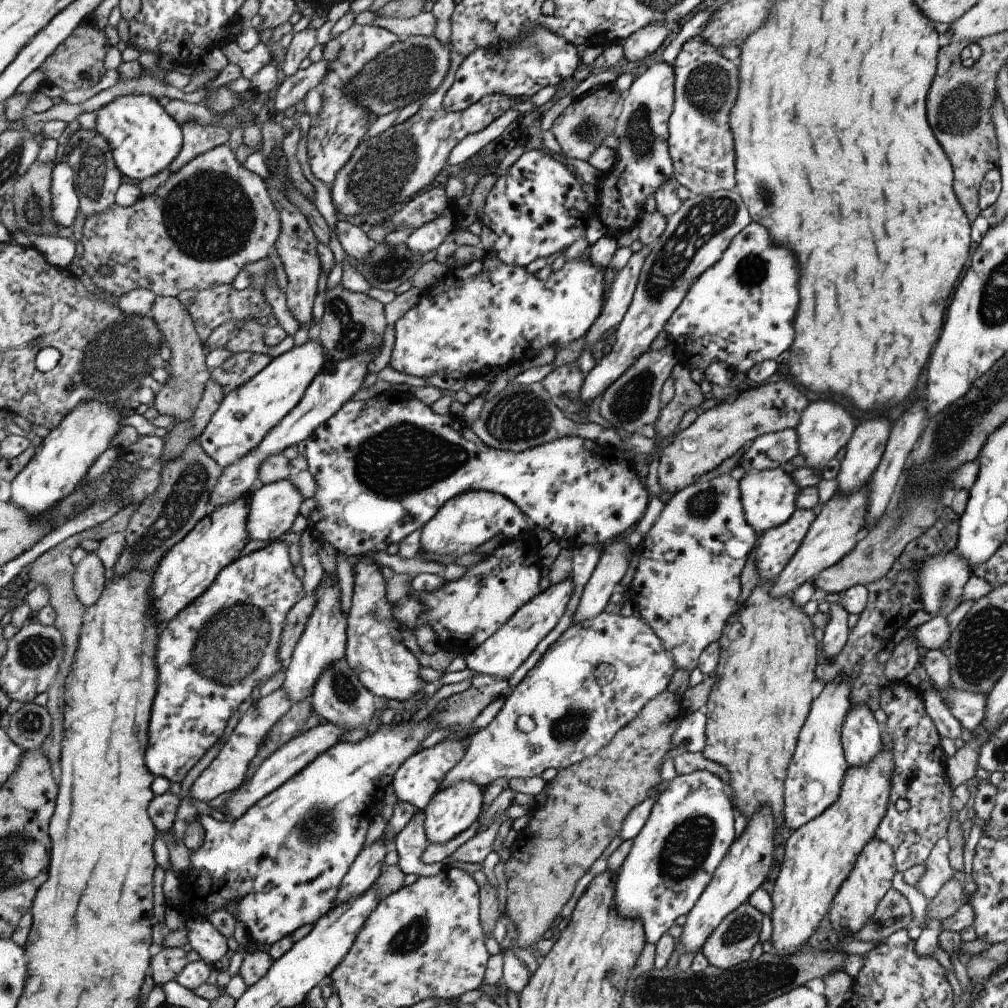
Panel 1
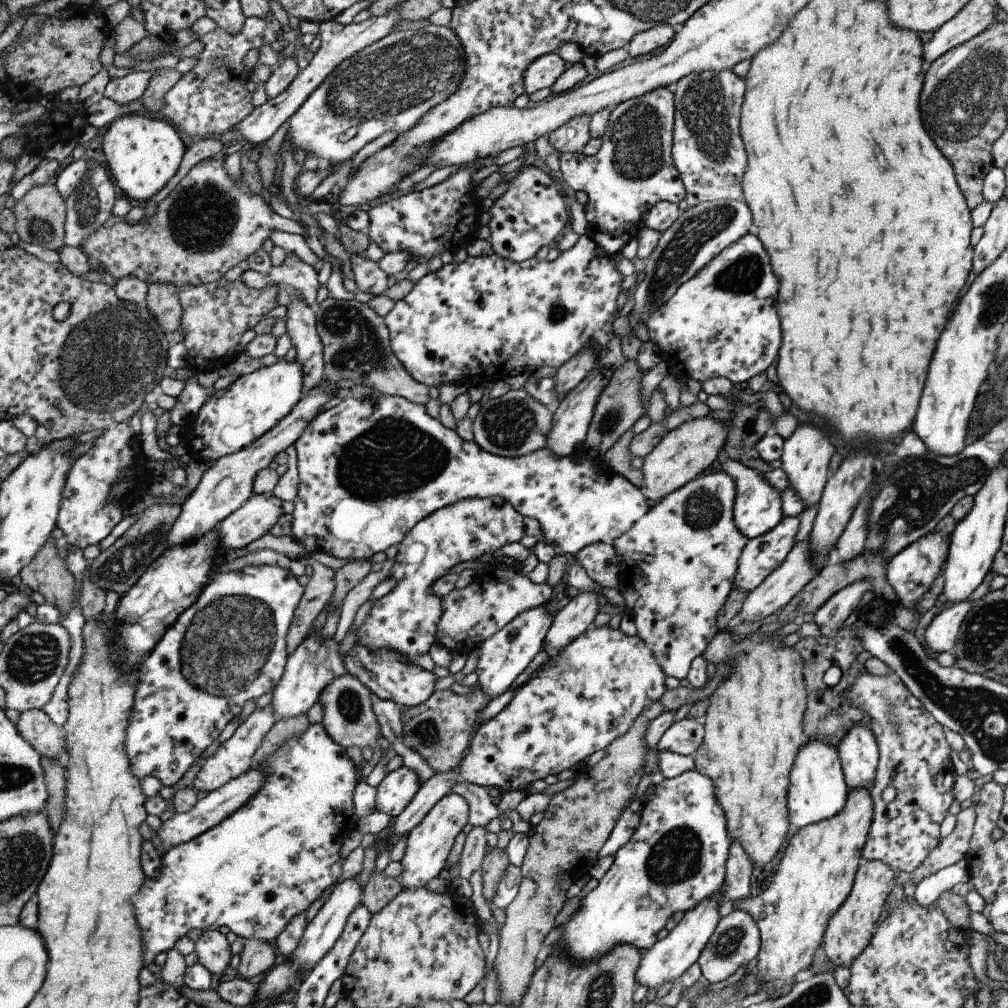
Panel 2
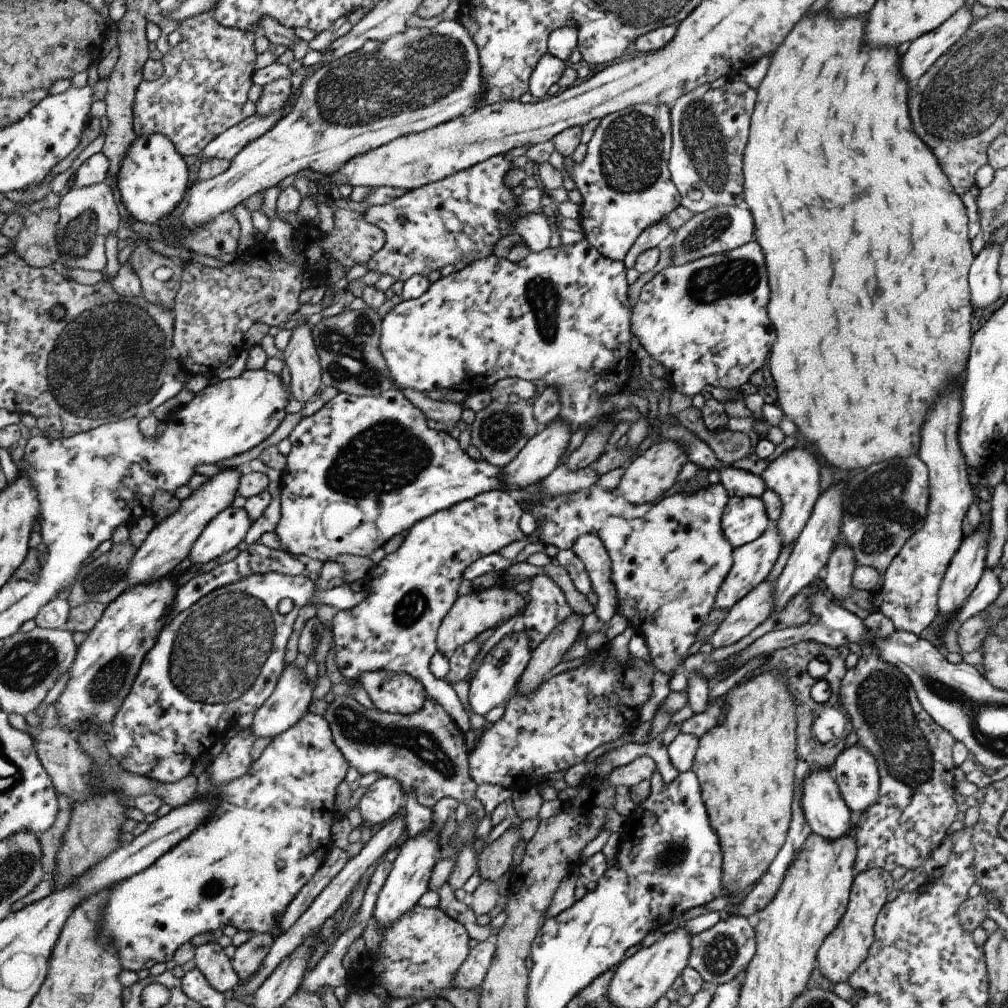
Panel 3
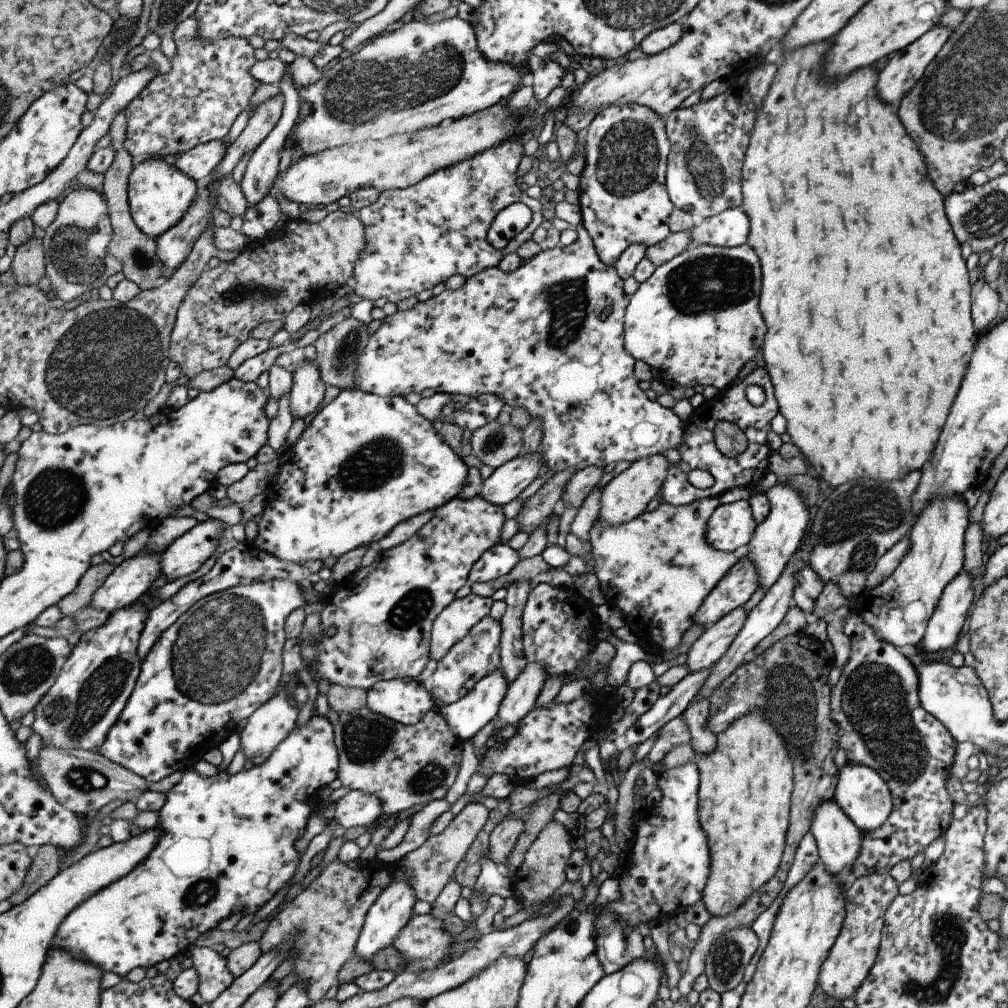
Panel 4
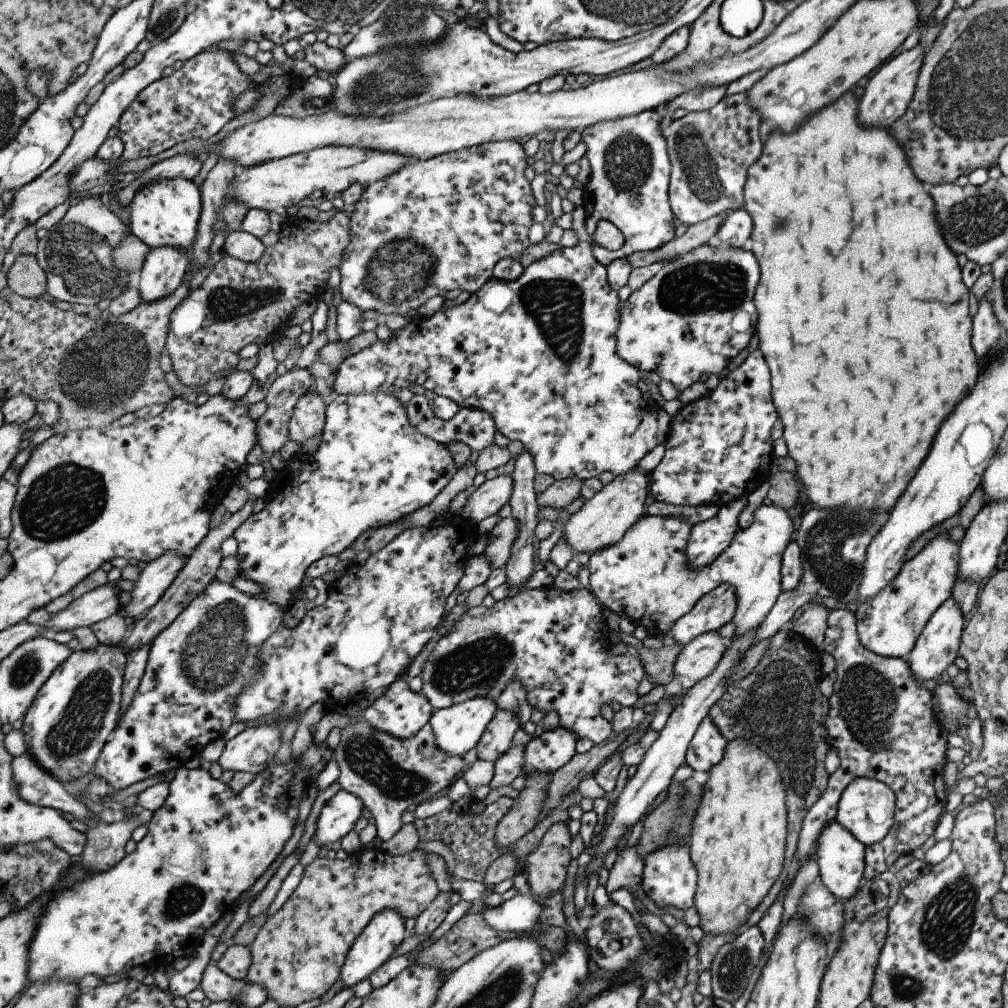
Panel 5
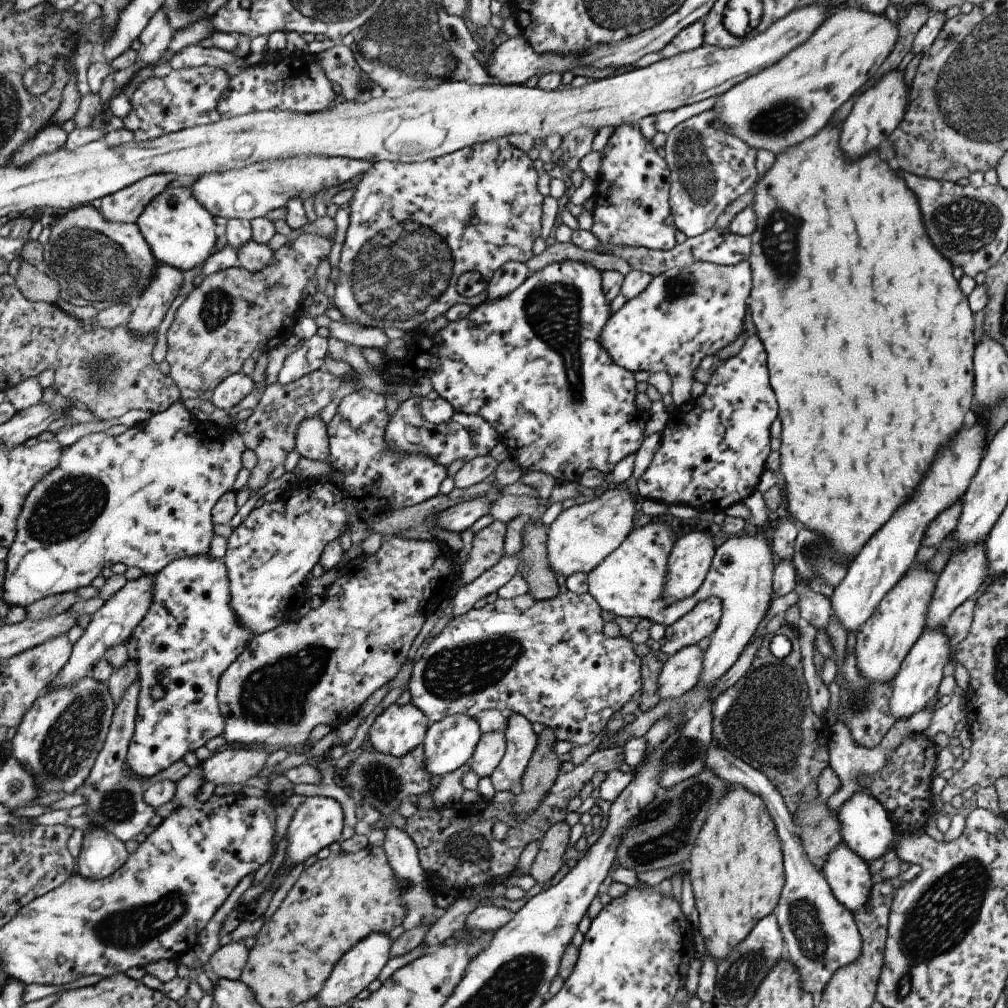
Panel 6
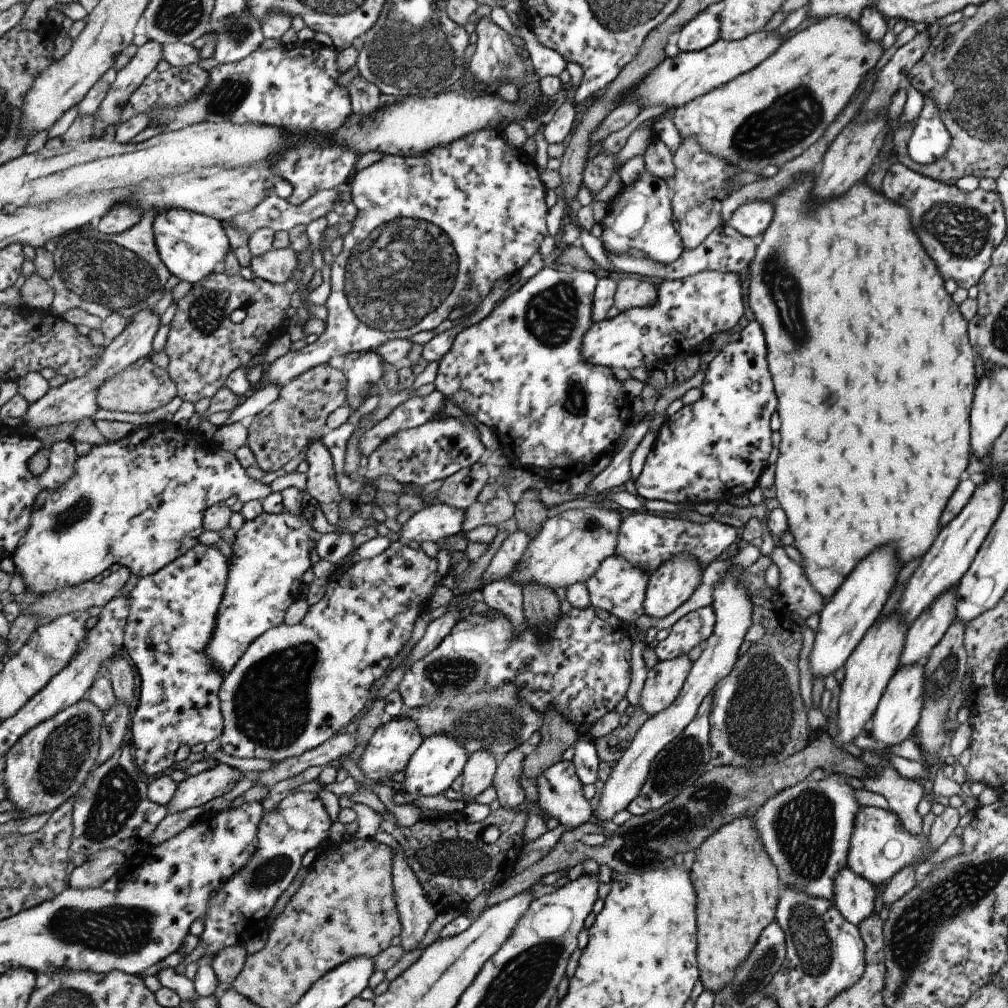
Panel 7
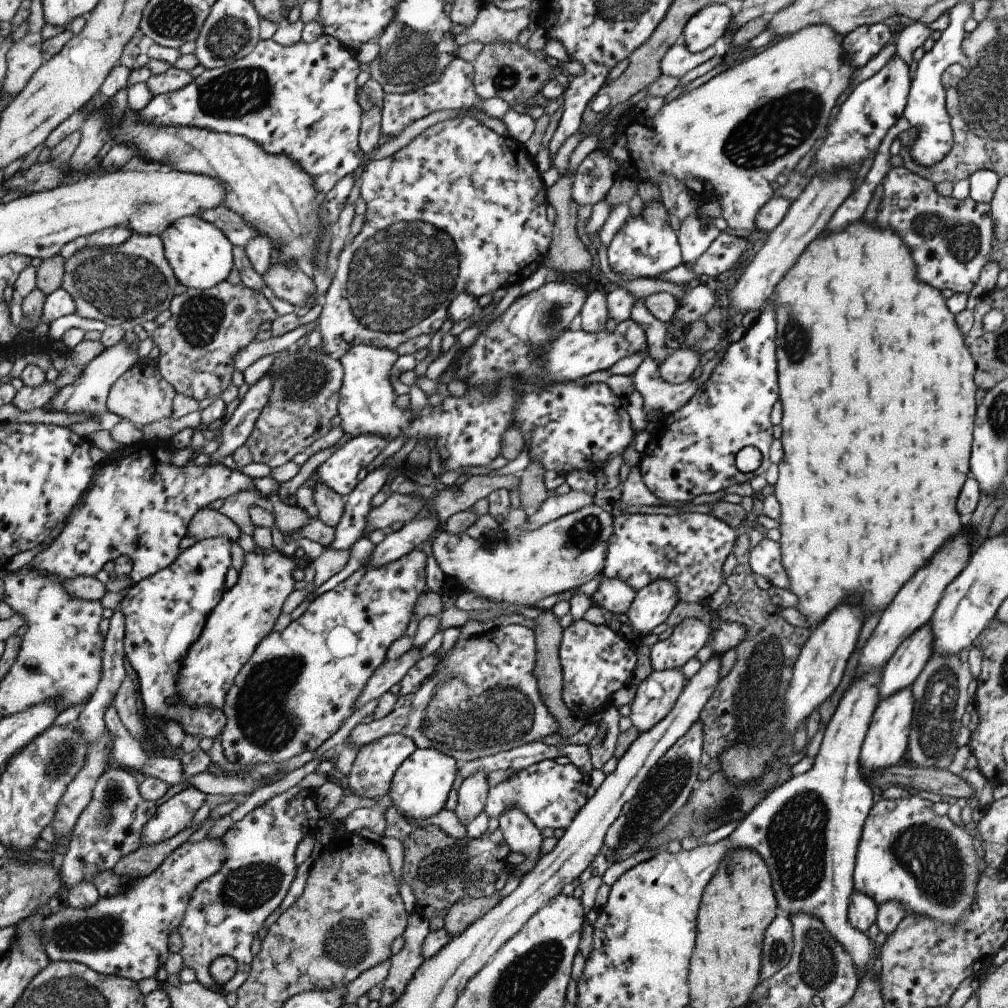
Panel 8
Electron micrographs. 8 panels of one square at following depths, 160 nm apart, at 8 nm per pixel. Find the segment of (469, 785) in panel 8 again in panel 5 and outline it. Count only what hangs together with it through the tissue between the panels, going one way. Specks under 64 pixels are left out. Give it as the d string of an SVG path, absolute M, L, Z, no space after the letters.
M498 709L479 739L478 759L495 762L509 748L509 742L518 725L518 716L511 711Z

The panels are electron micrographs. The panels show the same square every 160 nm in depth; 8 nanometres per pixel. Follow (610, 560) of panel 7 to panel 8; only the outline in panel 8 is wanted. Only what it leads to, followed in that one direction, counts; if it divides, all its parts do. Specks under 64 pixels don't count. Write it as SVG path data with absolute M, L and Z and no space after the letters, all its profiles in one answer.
M602 572L598 577L599 584L596 591L589 596L592 604L612 615L626 614L634 599L634 590L620 578L607 578Z

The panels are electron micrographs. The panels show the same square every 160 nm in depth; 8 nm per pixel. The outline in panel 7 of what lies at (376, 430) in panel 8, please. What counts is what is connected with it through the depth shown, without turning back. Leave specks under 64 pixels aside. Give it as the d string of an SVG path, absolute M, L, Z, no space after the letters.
M375 351L354 352L341 359L348 378L348 400L352 412L367 398L369 384L380 386L385 360Z

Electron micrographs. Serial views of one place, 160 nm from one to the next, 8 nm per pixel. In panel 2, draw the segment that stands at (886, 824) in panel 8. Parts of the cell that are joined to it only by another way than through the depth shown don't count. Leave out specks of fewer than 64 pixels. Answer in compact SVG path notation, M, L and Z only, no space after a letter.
M855 723L835 747L848 788L870 788L878 763L878 746L872 730L865 724Z

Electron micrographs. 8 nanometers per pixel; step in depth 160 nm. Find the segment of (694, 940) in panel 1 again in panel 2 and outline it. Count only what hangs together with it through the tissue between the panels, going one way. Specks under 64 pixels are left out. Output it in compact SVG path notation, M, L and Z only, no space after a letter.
M717 892L707 900L703 899L697 903L692 909L685 911L682 918L663 939L655 941L644 954L641 954L634 980L639 985L647 986L648 989L658 988L662 982L677 981L678 976L681 976L698 959L699 953L713 934L721 918L719 906L722 902L723 900Z

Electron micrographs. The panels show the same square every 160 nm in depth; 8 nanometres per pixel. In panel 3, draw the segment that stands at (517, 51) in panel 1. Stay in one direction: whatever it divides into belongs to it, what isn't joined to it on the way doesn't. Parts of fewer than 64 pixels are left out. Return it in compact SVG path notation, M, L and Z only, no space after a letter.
M546 52L531 71L528 80L529 94L535 98L541 98L547 92L547 88L559 80L563 70L565 70L563 61Z

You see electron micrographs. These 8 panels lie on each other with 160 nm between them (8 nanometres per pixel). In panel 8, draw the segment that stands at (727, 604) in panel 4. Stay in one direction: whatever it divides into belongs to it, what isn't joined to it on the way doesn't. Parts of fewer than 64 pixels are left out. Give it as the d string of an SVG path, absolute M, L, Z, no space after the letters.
M683 619L668 638L657 641L649 647L650 663L653 671L670 668L681 669L681 666L697 654L710 638L710 627L704 619Z

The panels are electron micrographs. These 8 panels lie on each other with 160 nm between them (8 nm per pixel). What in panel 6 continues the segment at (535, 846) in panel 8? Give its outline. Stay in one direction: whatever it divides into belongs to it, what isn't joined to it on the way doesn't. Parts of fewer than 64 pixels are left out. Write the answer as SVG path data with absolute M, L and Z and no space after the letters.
M518 712L505 713L504 737L506 747L499 764L491 771L490 778L494 792L511 790L519 792L520 780L529 758L535 750L537 735L531 729L531 723L525 715Z

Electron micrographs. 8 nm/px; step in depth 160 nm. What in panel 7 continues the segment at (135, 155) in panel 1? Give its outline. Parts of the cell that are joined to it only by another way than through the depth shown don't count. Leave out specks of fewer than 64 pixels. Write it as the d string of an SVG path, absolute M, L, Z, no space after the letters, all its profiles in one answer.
M184 208L161 211L155 217L154 231L160 255L167 268L180 280L189 281L193 285L220 270L225 254L232 248L222 221Z

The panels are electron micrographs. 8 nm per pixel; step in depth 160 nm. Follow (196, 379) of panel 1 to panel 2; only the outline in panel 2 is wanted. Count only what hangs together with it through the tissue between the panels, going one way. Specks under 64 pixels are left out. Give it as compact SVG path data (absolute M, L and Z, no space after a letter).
M153 283L145 306L154 314L167 336L182 329L184 308L180 301L180 288L167 283Z

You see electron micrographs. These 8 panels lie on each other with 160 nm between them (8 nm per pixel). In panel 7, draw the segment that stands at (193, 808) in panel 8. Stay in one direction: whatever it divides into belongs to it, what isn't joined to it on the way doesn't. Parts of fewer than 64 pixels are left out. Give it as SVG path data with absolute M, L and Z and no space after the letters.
M219 761L198 775L193 775L178 784L176 795L168 806L171 813L203 806L217 796L231 792L244 772L233 765Z

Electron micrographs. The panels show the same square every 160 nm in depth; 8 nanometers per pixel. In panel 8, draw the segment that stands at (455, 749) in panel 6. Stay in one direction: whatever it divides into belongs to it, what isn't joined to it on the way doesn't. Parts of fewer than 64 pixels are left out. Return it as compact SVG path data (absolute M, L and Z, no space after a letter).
M436 748L417 749L397 770L393 779L390 792L395 808L399 809L405 818L425 820L435 814L439 814L443 808L446 808L447 799L450 792L453 791L453 782L457 780L459 772L459 761L450 754Z

